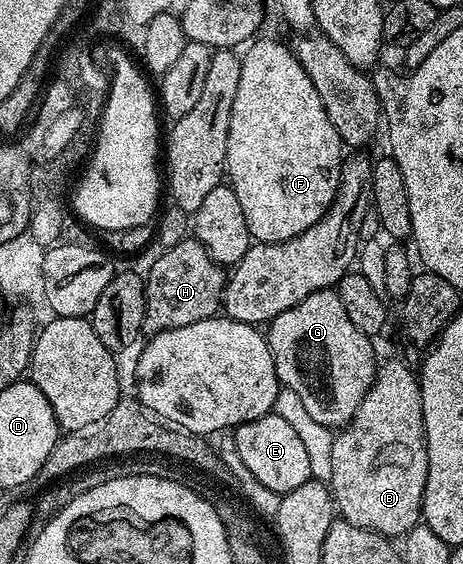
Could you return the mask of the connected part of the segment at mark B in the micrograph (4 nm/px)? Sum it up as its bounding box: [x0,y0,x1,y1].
[327,360,429,539]

